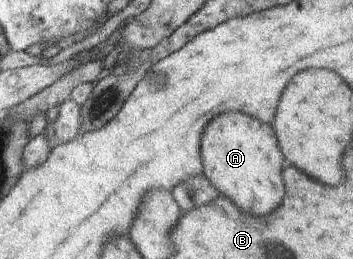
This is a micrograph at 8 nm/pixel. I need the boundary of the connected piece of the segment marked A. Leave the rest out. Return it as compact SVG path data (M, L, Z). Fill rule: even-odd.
M225 112L205 128L201 140L201 158L203 174L209 178L209 182L243 212L251 210L261 214L279 206L285 194L281 180L283 156L271 126L261 124L243 112Z

